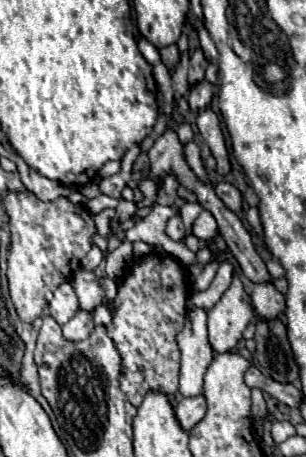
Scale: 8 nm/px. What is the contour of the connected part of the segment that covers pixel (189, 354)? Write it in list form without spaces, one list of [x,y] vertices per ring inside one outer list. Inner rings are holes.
[[[190,308],[186,326],[178,334],[178,346],[180,346],[180,352],[182,352],[182,360],[180,360],[180,394],[184,398],[194,398],[194,396],[202,394],[204,374],[206,374],[206,370],[208,370],[208,366],[214,358],[214,352],[210,348],[208,334],[206,334],[206,310]]]

